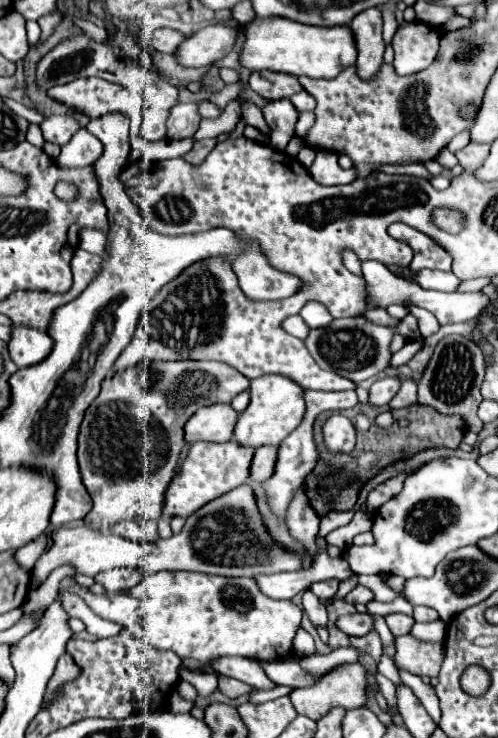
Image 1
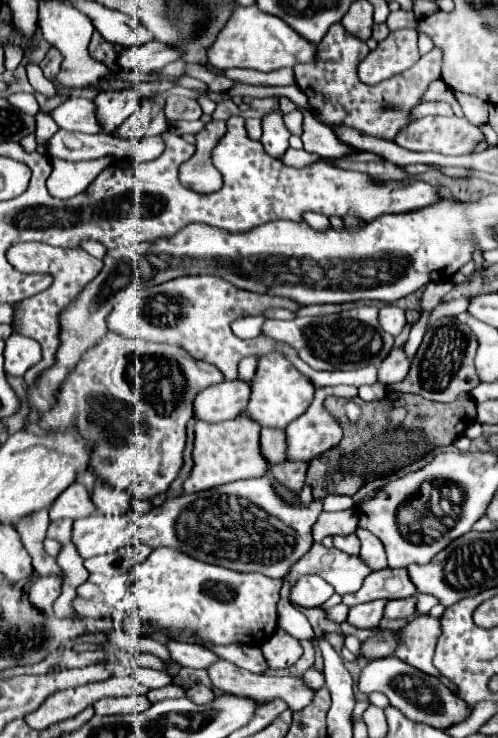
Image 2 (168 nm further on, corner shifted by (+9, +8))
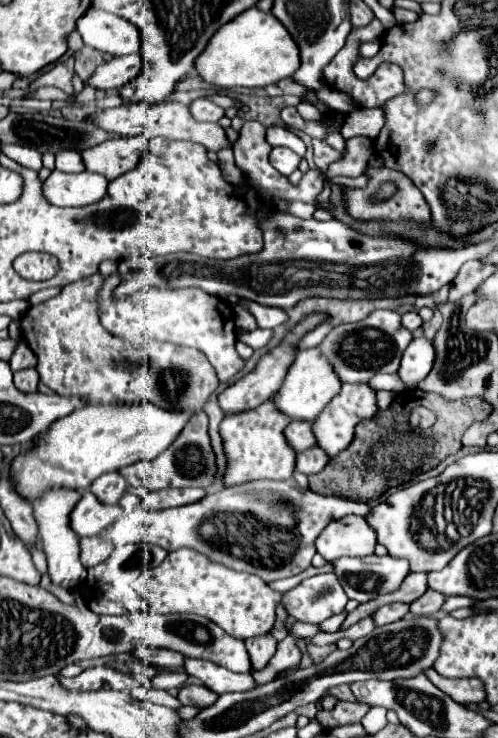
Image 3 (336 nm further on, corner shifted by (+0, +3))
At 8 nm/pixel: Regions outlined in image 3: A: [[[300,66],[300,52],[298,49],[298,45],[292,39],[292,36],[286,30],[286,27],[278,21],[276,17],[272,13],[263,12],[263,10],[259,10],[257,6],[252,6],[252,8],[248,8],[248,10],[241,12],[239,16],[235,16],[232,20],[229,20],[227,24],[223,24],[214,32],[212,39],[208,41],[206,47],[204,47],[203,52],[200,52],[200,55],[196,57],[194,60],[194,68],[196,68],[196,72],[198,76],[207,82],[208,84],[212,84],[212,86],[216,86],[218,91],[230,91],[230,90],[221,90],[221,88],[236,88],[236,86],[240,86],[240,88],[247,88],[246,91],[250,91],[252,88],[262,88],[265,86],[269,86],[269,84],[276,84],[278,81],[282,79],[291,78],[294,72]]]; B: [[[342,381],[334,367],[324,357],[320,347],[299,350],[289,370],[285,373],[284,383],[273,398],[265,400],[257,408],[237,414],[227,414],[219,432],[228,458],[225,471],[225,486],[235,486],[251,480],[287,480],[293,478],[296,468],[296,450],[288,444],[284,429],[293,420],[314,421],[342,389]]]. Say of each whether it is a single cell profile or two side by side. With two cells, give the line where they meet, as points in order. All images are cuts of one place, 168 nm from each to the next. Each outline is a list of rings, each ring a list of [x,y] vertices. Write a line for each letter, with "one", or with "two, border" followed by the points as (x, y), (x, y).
A: one
B: two, border (273, 398), (272, 400), (276, 407), (283, 414), (293, 419)

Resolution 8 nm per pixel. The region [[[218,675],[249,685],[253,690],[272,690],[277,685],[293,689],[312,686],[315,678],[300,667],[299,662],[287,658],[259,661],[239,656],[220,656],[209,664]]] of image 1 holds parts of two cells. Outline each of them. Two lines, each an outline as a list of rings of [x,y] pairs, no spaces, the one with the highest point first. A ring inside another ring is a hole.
[[[220,656],[209,664],[218,675],[226,675],[228,678],[249,685],[253,690],[272,690],[277,687],[266,677],[257,659],[249,659],[239,656]]]
[[[287,658],[259,661],[261,670],[276,685],[287,685],[293,689],[312,686],[315,678],[300,667],[299,662]]]

